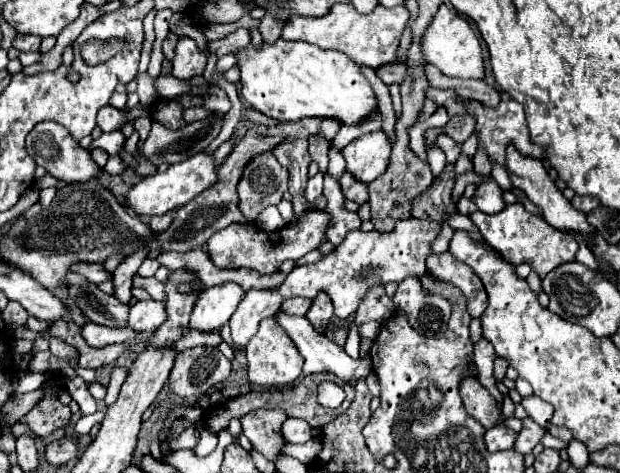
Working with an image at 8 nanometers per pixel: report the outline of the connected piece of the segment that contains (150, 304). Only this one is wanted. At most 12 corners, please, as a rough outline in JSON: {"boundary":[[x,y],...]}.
{"boundary":[[160,301],[130,307],[128,327],[150,335],[166,319]]}

